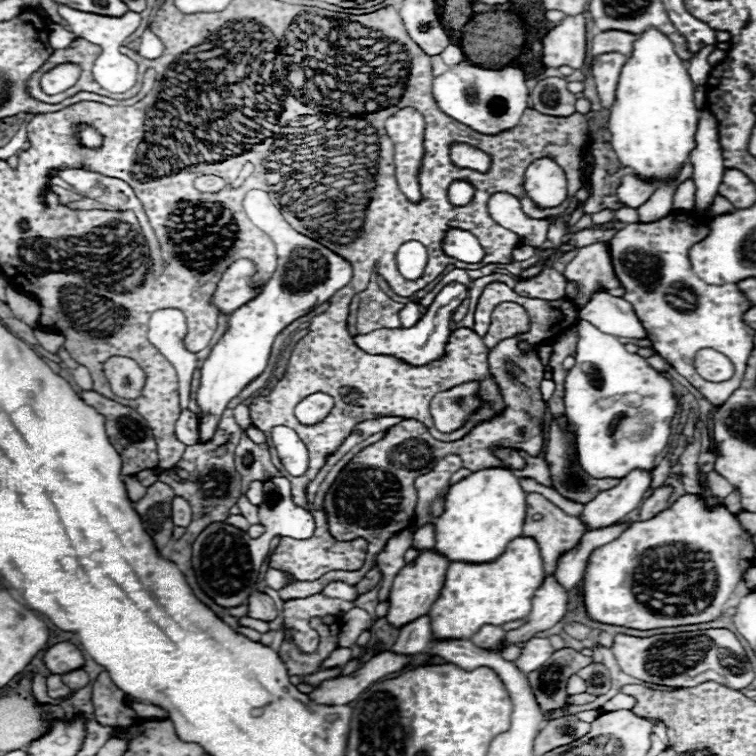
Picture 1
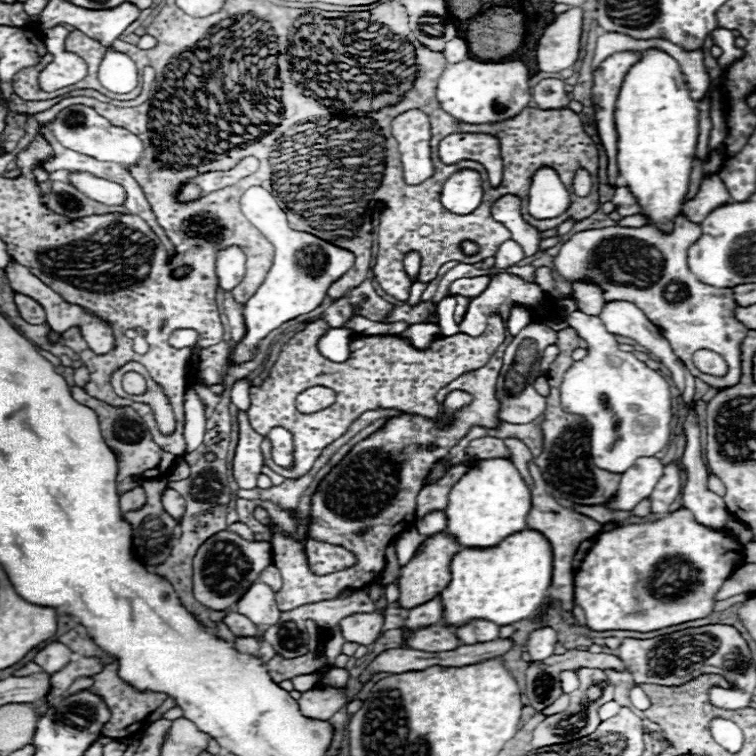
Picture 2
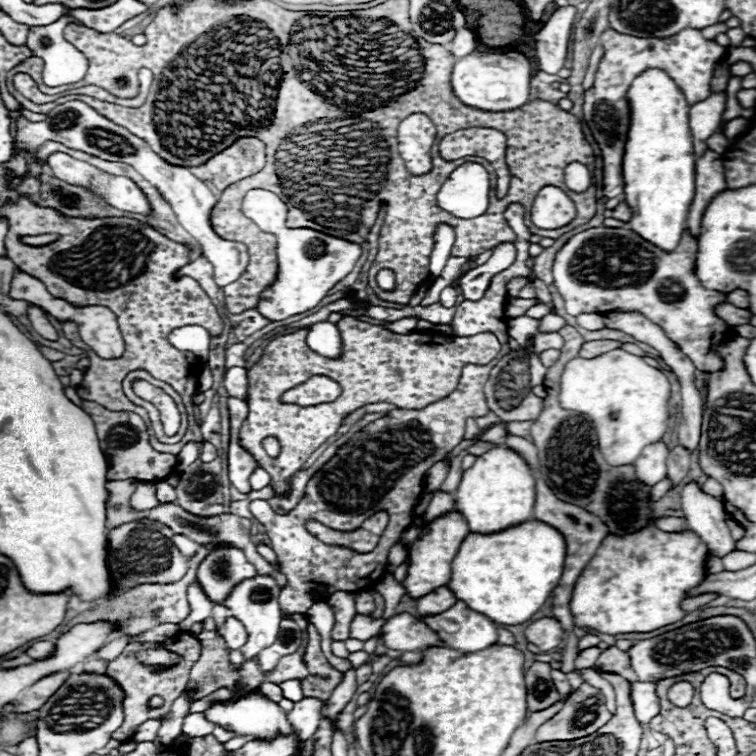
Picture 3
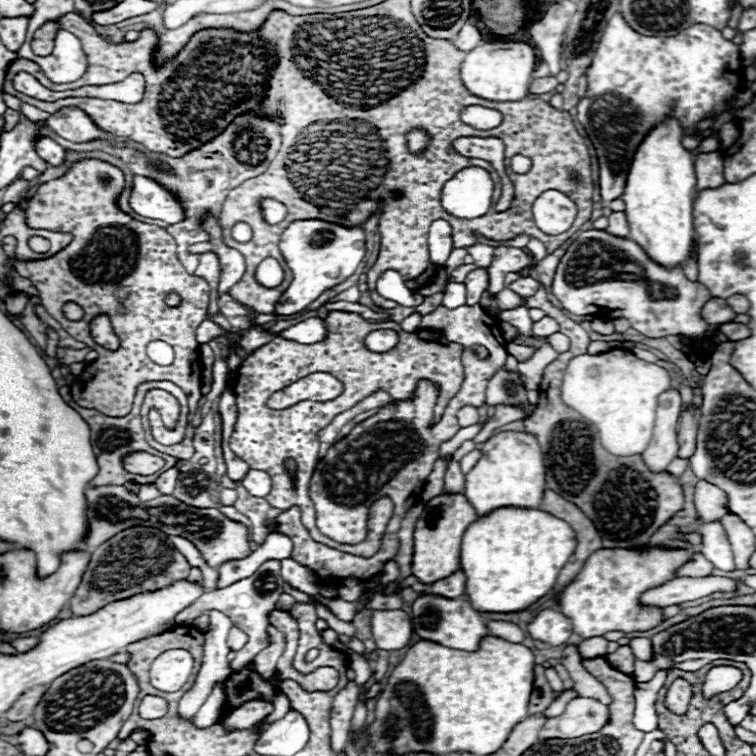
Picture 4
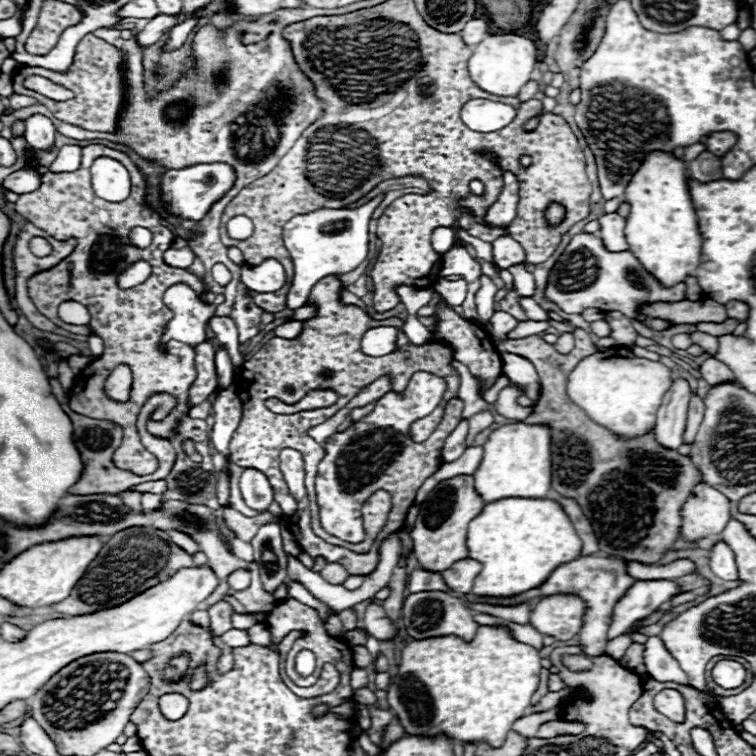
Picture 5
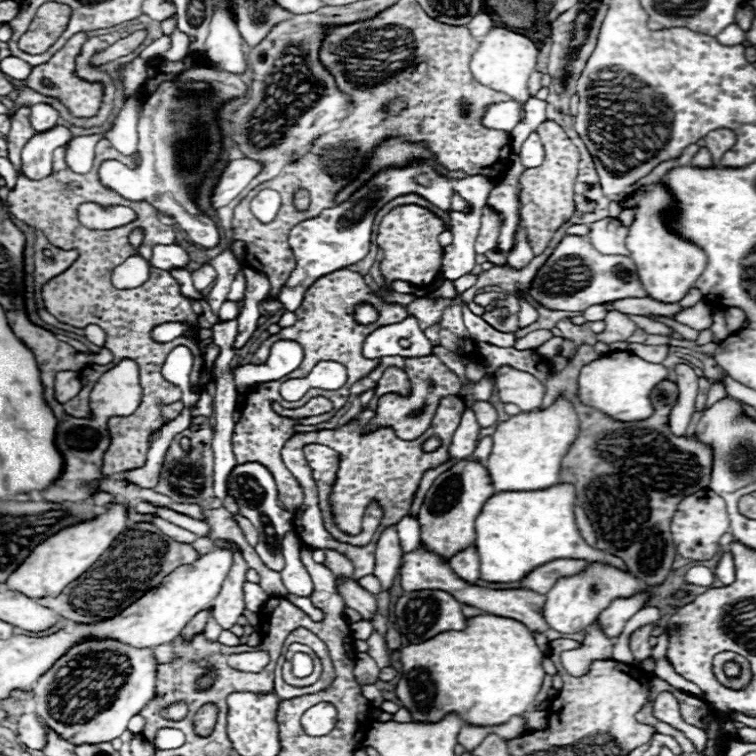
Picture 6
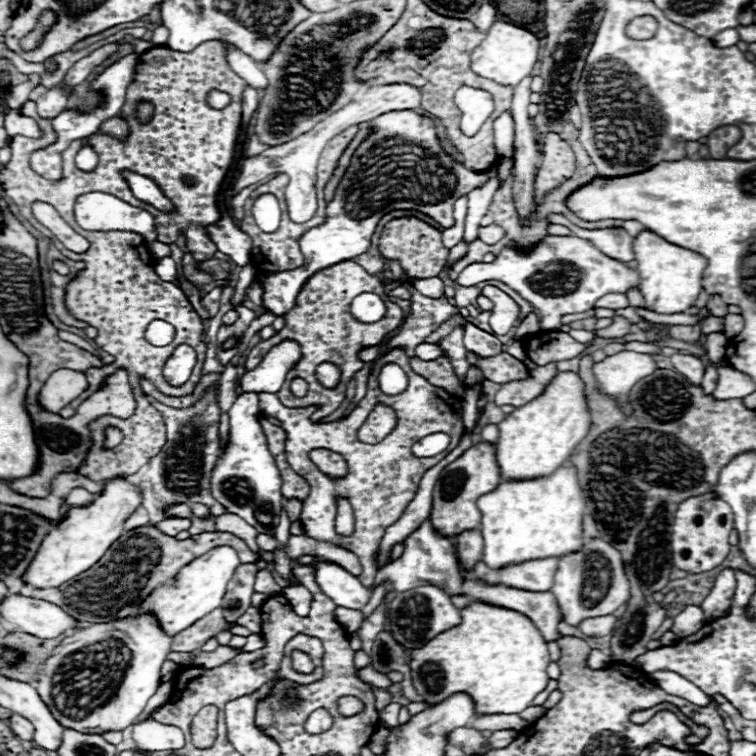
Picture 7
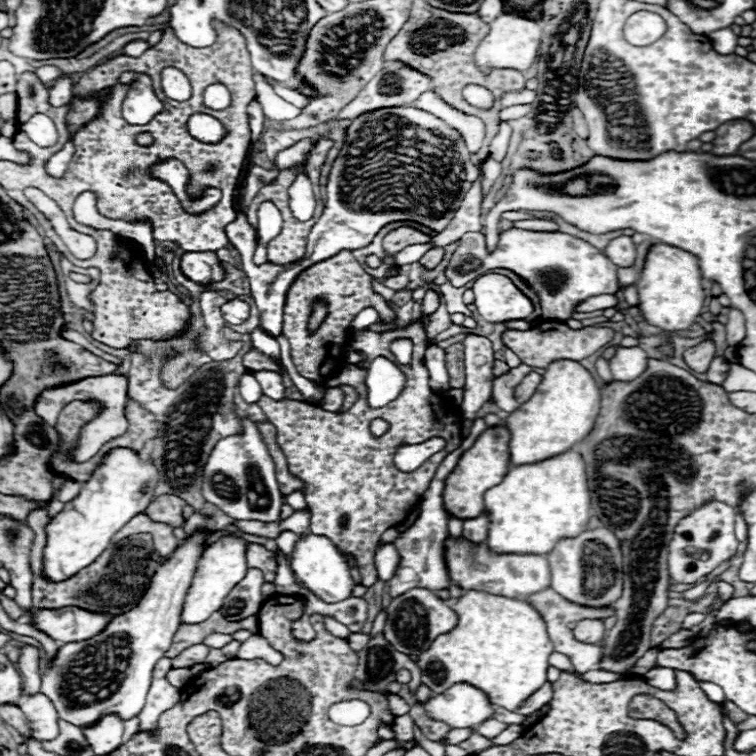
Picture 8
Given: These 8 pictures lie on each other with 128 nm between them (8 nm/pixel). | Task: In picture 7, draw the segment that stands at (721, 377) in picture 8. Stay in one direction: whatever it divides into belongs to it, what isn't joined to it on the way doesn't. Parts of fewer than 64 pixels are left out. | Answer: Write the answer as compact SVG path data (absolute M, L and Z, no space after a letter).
M708 364L708 366L706 366L706 372L704 372L704 378L702 378L702 388L704 388L706 394L714 392L716 380L718 380L718 370L716 370L712 364Z

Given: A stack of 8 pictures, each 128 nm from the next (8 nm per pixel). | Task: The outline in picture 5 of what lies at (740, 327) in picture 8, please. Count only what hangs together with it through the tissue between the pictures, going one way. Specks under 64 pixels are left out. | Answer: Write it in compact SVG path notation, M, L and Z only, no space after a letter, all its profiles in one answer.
M732 300L726 304L726 312L728 312L728 318L734 318L734 320L746 320L748 318L748 306L744 302L738 302L738 300Z

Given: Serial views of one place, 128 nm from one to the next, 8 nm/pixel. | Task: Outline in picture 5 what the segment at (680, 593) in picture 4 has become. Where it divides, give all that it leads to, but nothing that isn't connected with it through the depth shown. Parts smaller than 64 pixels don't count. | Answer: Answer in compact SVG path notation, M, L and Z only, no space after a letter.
M638 580L628 590L624 600L614 606L612 622L608 630L608 640L620 636L630 628L636 620L652 614L662 602L670 600L678 594L678 586L670 580Z

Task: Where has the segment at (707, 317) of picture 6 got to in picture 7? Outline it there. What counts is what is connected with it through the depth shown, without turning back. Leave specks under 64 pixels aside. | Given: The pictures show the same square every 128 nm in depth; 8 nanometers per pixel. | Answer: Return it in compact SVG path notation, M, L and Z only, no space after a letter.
M635 308L635 311L652 323L662 323L669 325L694 325L698 324L698 316L688 316L687 313L678 314L658 314L650 310Z

